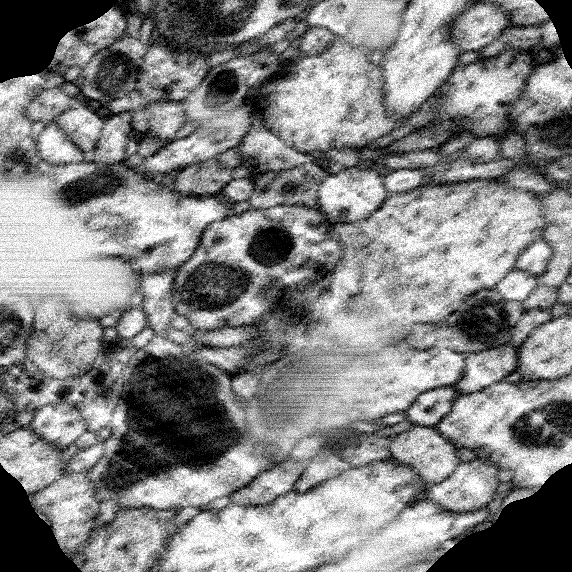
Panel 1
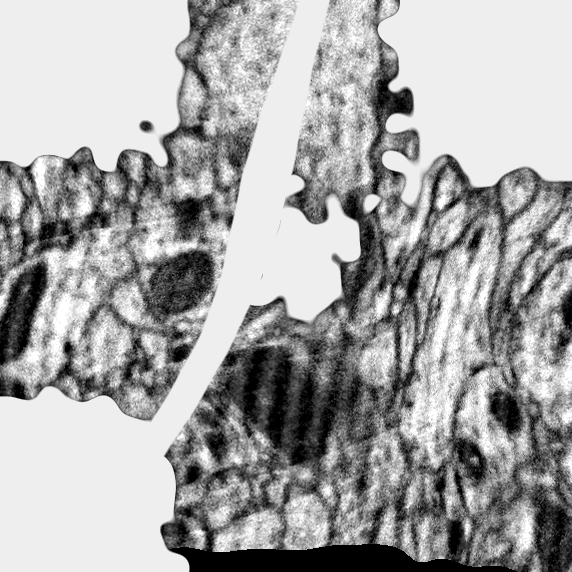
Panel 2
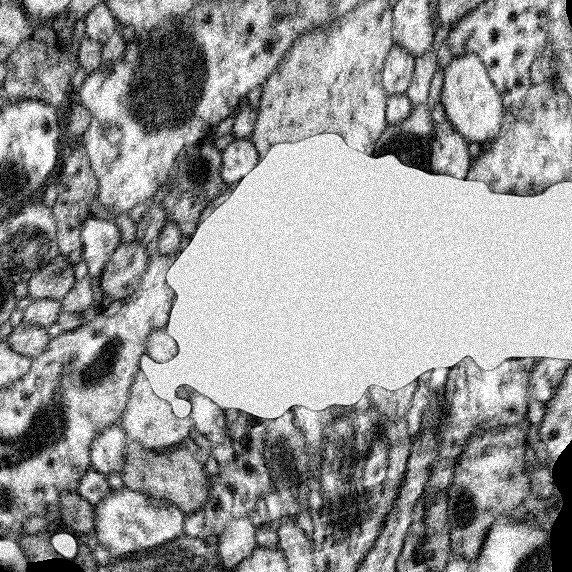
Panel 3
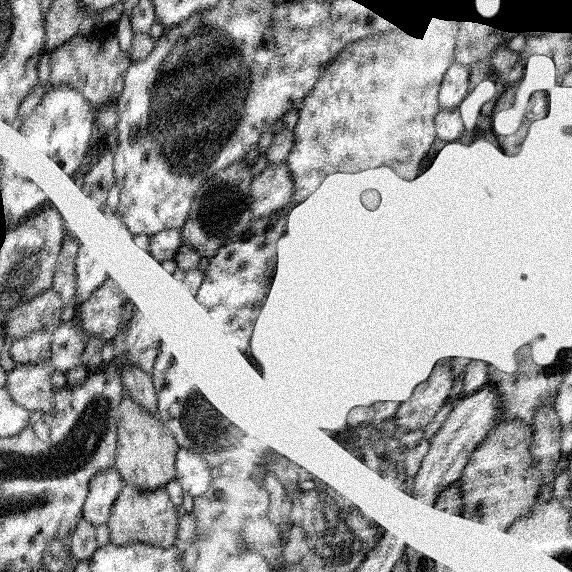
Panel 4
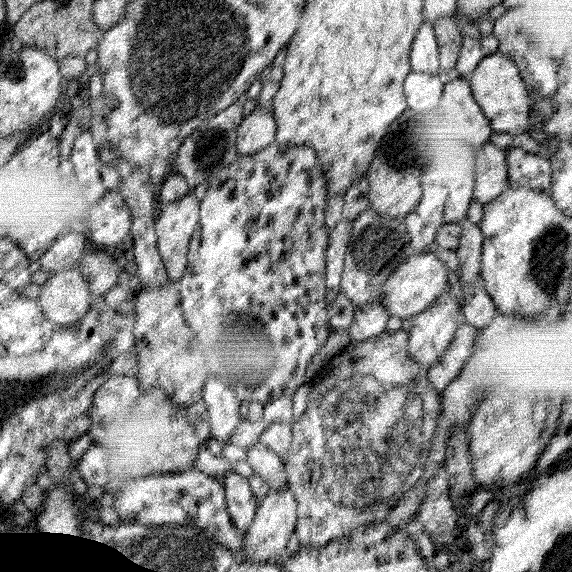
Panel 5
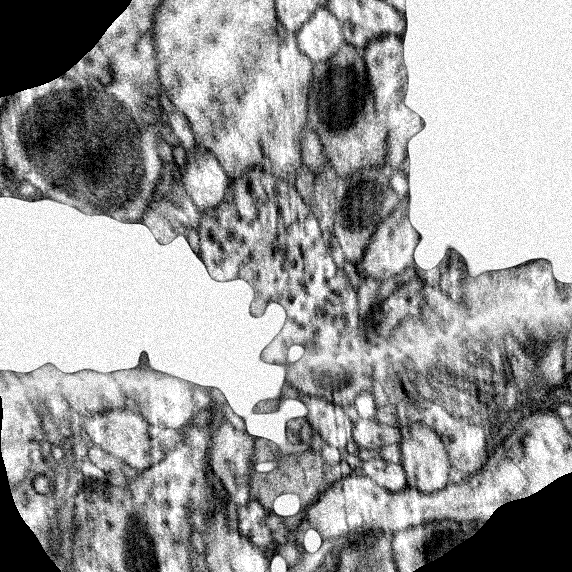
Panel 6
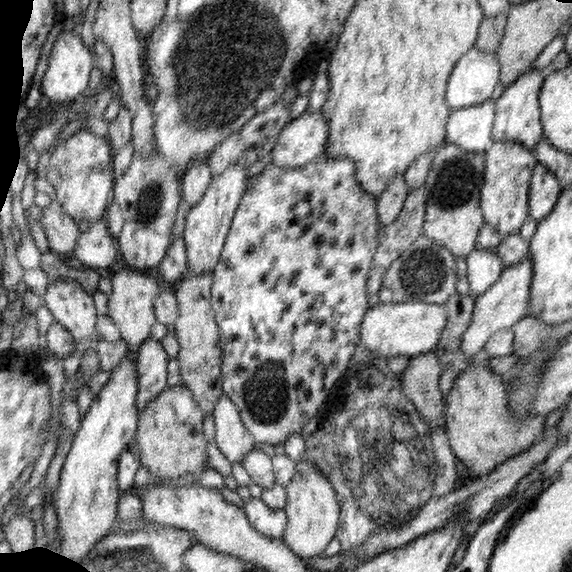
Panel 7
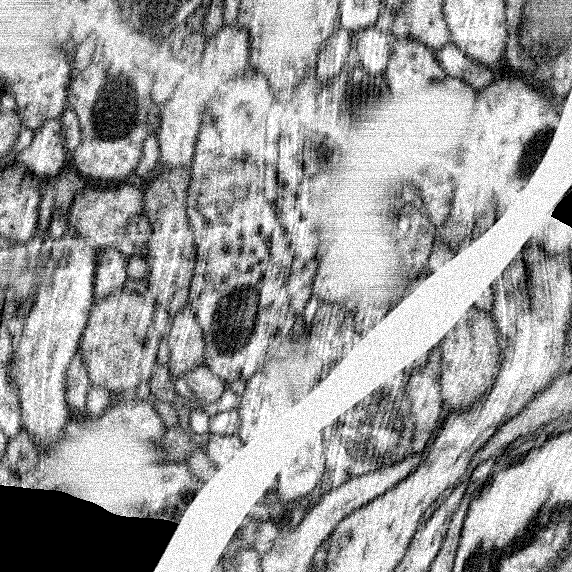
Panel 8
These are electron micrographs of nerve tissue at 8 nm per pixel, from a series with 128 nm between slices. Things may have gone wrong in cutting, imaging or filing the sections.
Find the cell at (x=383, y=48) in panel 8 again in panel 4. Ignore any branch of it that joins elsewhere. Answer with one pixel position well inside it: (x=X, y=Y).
(x=451, y=125)

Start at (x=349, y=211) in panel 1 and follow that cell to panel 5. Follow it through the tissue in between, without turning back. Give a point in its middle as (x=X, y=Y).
(x=258, y=131)

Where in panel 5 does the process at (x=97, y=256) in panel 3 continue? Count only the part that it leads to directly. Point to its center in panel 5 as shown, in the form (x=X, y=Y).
(x=86, y=156)

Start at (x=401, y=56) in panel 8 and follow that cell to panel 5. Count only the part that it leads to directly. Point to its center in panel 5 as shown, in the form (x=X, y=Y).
(x=450, y=183)

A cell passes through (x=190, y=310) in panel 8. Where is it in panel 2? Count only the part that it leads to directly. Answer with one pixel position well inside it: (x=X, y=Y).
(x=156, y=344)

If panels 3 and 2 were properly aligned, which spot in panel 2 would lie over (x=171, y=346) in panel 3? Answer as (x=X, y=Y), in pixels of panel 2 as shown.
(x=130, y=280)

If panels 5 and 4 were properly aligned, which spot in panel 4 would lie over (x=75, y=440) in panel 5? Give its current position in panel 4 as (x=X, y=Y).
(x=68, y=512)

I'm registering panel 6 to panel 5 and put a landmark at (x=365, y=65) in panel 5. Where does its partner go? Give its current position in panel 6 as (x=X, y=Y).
(x=252, y=66)

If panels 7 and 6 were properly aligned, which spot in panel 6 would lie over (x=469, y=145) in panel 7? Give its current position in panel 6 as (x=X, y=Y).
(x=332, y=56)

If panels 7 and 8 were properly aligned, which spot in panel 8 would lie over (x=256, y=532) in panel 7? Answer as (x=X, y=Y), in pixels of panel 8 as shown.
(x=201, y=455)

